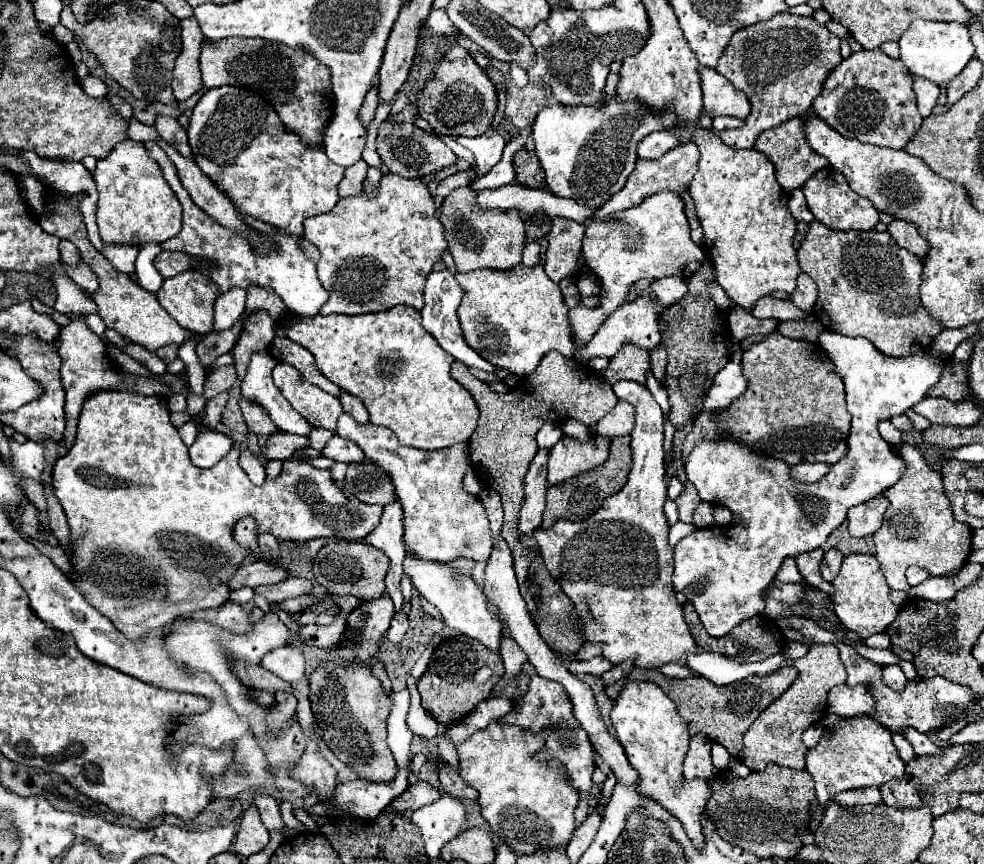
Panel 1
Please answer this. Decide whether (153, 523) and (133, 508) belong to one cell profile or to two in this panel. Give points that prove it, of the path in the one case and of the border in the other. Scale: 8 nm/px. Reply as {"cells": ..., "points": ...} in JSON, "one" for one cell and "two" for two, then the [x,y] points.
{"cells":"one","points":[[142,520]]}

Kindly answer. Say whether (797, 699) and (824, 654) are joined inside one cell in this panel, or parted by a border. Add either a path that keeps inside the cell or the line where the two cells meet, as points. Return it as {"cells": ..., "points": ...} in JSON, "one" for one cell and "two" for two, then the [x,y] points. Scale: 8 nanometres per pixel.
{"cells":"one","points":[[818,673]]}

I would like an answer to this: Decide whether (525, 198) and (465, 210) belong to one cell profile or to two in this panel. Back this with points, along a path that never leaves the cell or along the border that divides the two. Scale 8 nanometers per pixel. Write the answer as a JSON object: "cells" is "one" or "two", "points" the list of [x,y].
{"cells":"two","points":[[478,191],[477,198],[475,199],[475,203],[478,204],[478,208],[513,208],[519,210],[522,213],[522,216],[525,217]]}

